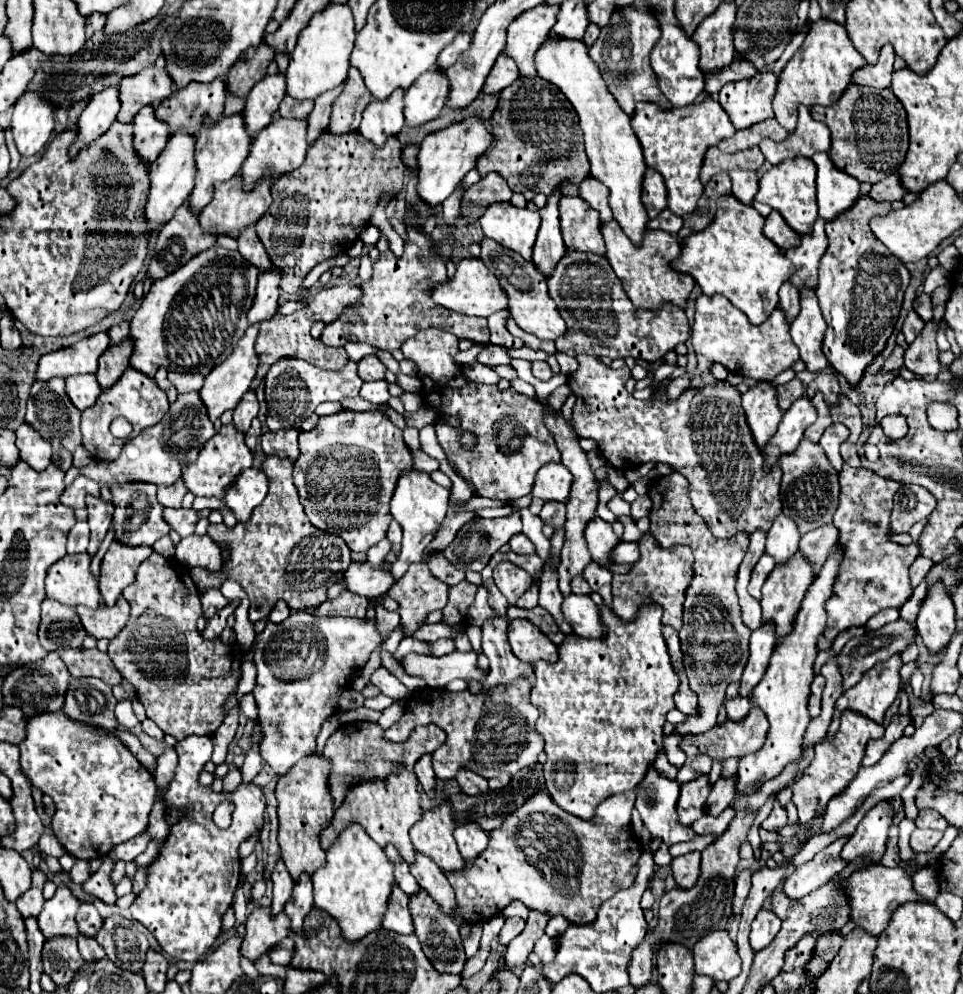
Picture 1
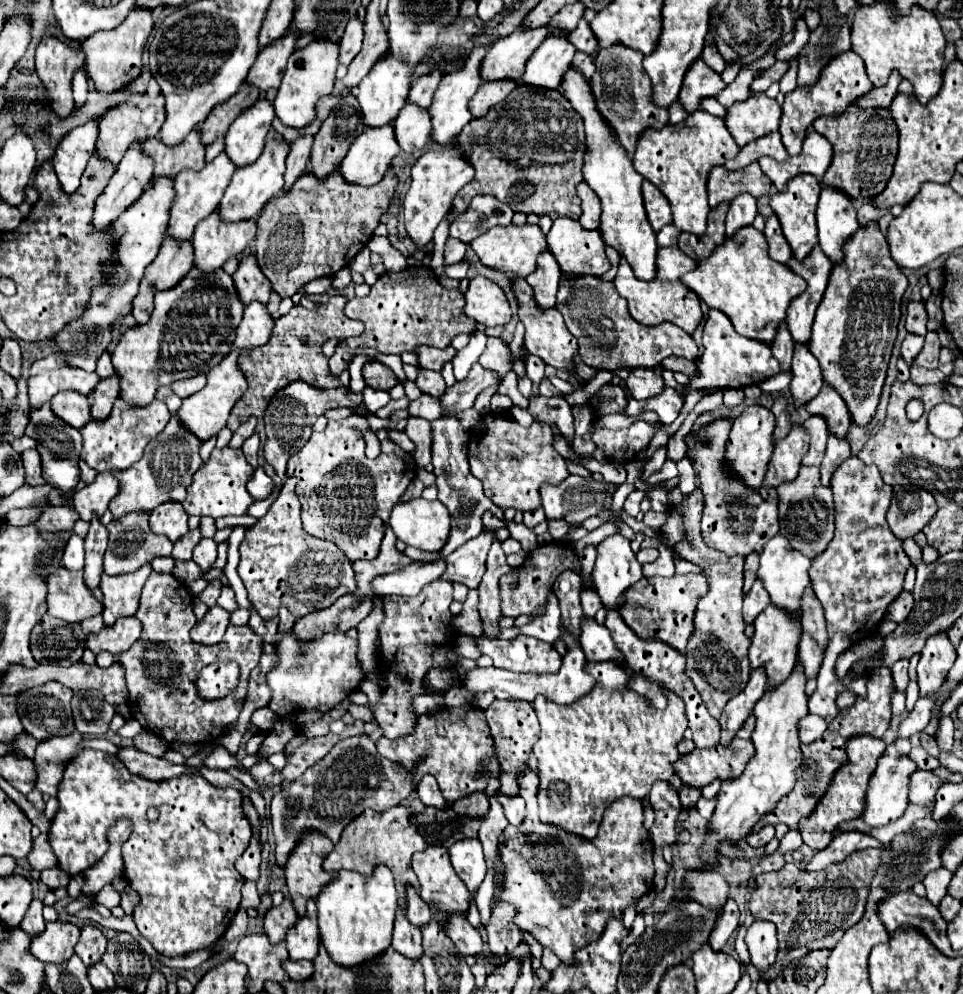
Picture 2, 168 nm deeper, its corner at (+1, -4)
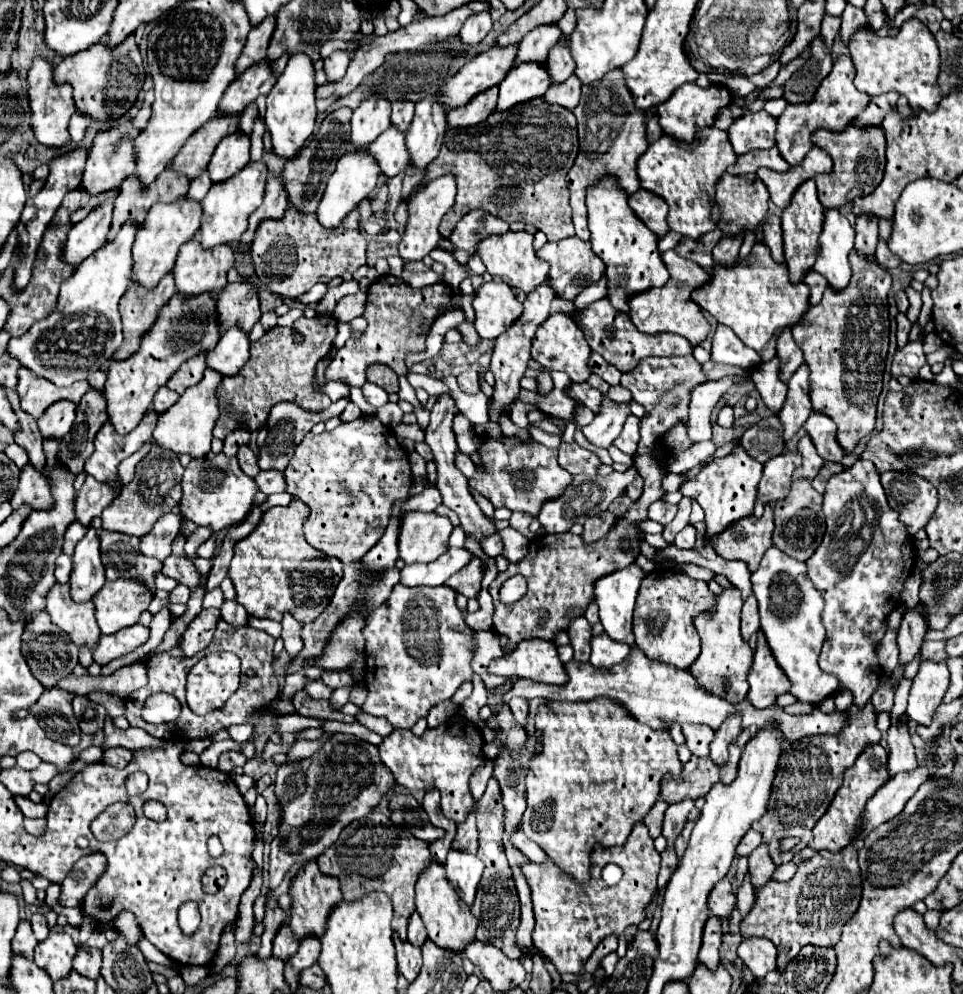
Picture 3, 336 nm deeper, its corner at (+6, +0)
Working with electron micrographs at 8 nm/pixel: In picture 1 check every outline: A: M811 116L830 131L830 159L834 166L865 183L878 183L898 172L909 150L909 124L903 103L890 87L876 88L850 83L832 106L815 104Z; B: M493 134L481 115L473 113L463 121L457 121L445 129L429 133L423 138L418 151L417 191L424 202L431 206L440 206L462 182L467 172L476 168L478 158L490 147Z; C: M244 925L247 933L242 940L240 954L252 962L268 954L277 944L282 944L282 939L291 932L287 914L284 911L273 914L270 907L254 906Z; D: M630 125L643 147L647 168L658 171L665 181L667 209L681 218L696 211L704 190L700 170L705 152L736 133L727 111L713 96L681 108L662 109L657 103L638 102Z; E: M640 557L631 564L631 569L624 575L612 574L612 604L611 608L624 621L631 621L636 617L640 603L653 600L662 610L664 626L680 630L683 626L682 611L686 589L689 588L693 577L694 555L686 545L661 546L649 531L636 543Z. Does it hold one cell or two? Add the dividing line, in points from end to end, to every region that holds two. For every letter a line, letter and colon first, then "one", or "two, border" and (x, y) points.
A: one
B: one
C: one
D: one
E: one

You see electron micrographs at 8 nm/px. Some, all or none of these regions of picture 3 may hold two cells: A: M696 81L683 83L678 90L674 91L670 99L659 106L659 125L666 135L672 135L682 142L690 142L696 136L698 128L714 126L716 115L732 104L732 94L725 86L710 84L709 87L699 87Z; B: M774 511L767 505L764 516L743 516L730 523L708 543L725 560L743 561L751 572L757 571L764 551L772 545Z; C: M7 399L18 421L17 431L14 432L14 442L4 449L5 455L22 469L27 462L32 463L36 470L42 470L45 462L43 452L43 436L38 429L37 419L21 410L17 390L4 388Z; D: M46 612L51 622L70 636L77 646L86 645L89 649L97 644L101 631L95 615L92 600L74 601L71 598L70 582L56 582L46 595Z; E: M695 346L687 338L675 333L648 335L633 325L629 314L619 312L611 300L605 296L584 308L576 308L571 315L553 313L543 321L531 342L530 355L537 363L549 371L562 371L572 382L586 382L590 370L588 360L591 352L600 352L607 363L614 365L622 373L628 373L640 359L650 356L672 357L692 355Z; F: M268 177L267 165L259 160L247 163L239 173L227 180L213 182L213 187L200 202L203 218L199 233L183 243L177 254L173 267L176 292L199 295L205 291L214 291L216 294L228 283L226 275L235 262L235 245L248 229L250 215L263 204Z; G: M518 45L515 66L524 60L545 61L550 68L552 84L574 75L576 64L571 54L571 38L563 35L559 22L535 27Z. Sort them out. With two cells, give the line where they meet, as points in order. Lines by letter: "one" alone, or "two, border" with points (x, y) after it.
A: one
B: one
C: two, border (13, 442), (26, 451), (29, 461)
D: one
E: two, border (570, 315), (582, 332), (583, 338), (591, 351)
F: two, border (197, 236), (197, 239), (205, 247), (212, 247), (222, 242), (229, 242), (234, 245)
G: two, border (564, 36), (560, 37), (551, 46), (545, 61)

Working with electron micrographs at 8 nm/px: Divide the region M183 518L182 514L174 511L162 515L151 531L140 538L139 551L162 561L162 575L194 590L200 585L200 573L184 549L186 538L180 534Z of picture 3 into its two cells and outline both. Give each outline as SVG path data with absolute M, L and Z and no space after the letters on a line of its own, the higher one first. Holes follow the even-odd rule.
M174 511L162 515L151 531L140 538L139 551L163 562L172 553L173 541L180 535L183 518L182 514Z
M180 534L173 541L172 553L162 562L162 575L173 578L178 583L194 590L200 585L200 573L197 572L192 558L187 557L184 545L186 538Z

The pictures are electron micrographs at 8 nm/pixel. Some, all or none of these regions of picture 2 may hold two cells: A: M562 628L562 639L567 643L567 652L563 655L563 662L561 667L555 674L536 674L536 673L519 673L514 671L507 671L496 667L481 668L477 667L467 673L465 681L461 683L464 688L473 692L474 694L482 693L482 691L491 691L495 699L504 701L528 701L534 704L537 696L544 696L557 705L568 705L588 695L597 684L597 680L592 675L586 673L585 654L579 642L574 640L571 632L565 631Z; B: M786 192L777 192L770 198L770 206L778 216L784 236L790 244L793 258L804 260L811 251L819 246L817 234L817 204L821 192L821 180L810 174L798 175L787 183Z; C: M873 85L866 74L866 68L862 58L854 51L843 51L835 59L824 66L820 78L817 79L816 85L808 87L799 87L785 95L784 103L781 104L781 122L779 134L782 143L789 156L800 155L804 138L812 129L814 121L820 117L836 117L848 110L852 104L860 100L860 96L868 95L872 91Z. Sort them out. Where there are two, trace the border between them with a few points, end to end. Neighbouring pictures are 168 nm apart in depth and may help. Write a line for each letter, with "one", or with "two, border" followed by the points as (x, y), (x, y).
A: one
B: one
C: one

